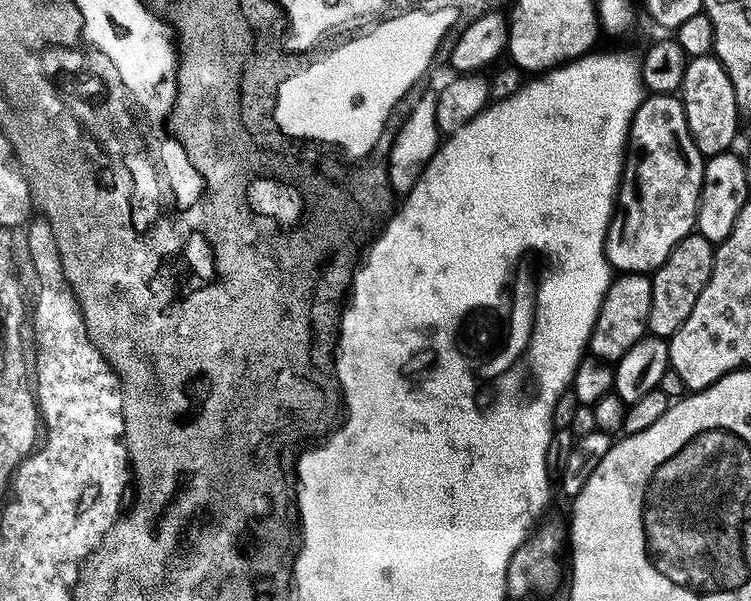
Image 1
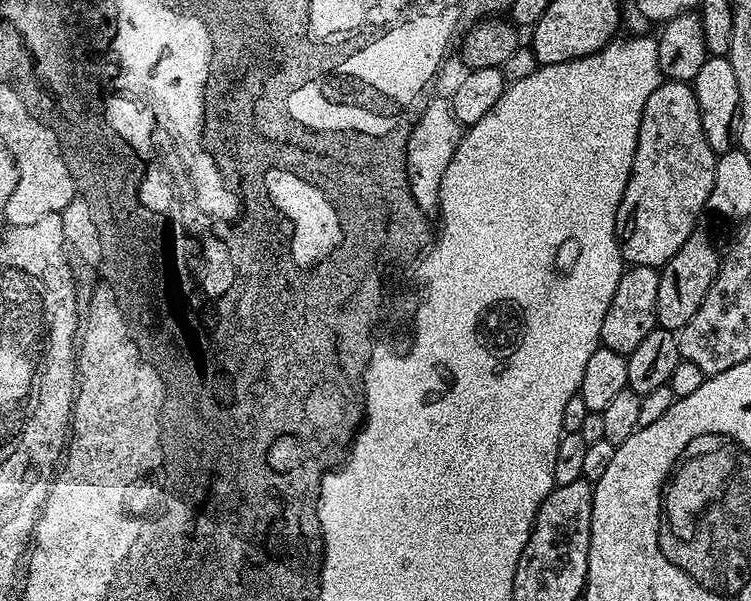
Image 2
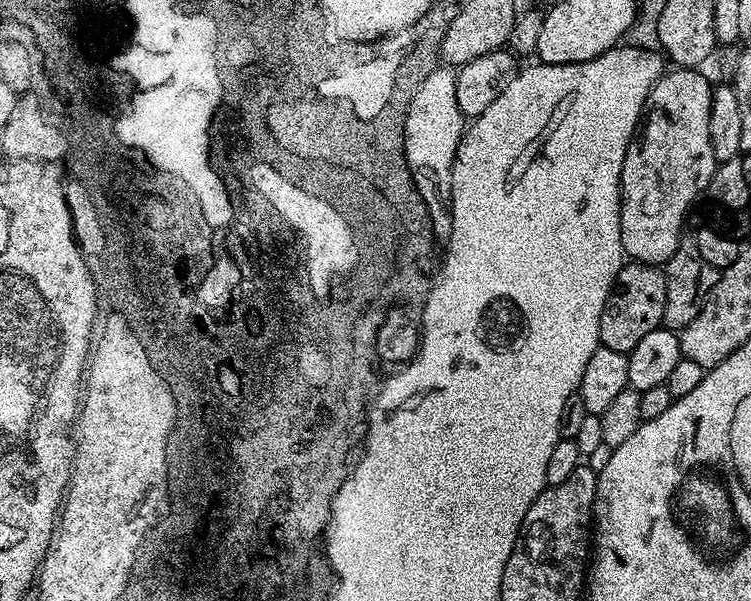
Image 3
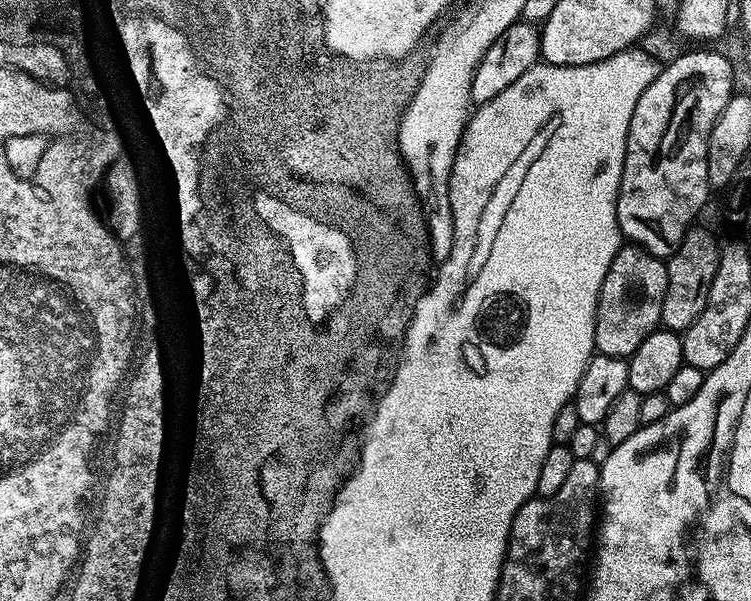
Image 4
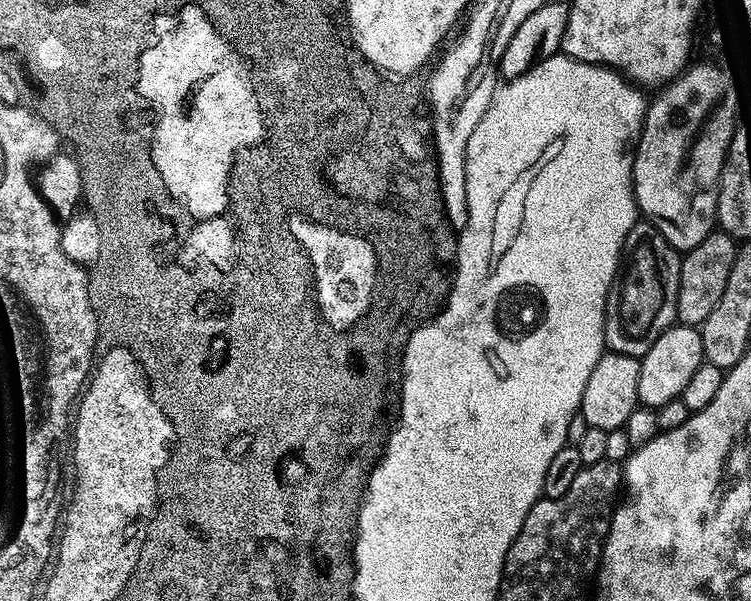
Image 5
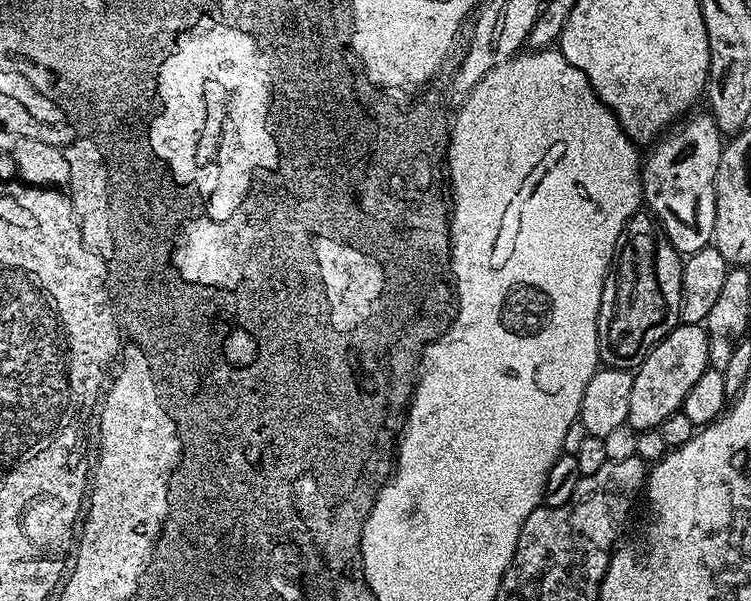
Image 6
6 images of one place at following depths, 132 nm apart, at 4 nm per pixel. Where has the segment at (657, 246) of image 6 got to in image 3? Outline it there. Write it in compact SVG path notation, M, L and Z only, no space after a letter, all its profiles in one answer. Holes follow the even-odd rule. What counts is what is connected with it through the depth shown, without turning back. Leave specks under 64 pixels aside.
M639 262L625 263L616 275L612 293L600 315L600 343L610 350L632 352L650 330L661 327L666 310L666 282L659 267Z

